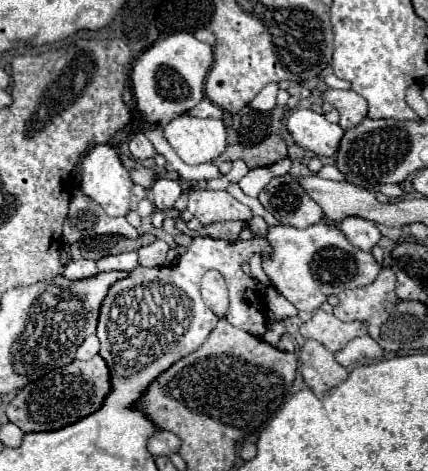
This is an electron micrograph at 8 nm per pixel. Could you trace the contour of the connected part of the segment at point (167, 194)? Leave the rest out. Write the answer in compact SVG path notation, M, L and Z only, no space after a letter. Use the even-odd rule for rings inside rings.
M158 178L152 186L152 200L154 206L158 210L166 210L172 208L174 202L178 200L178 196L182 194L182 188L176 180L166 180L166 178Z

